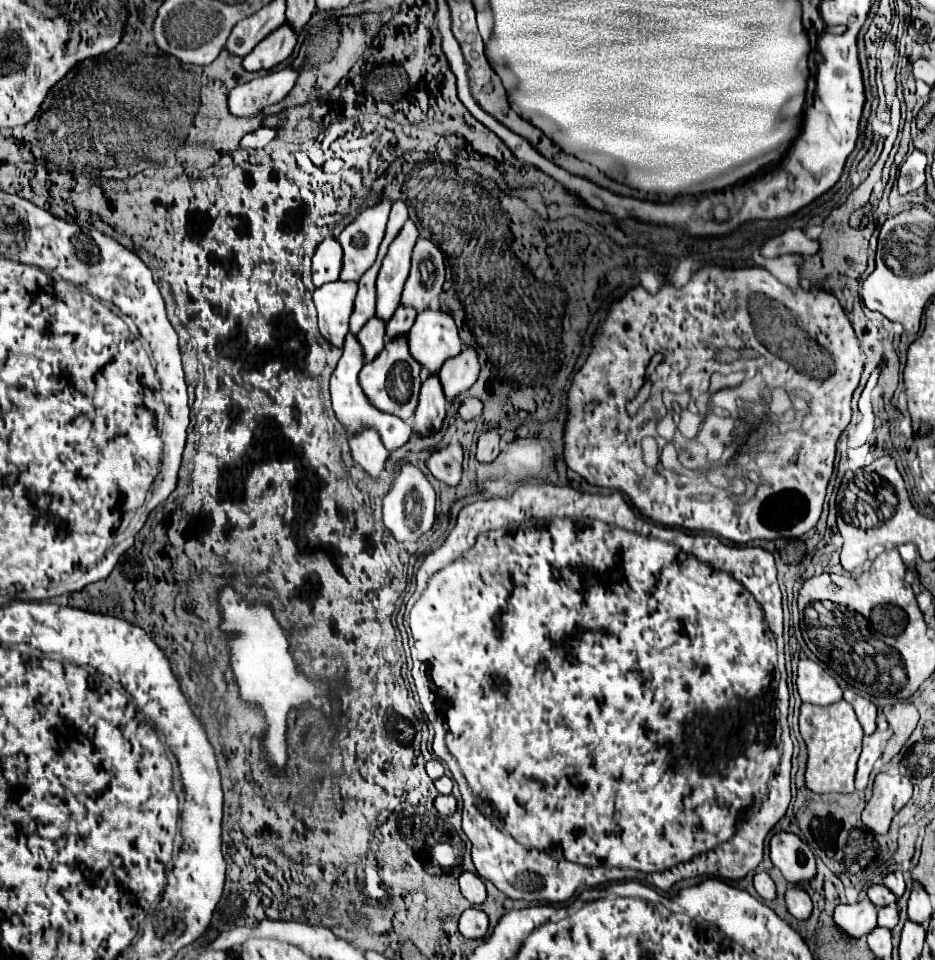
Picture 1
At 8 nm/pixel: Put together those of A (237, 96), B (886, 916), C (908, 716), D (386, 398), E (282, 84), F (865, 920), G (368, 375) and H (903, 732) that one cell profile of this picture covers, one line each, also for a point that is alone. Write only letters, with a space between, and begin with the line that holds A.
A E
B
C H
D G
F

